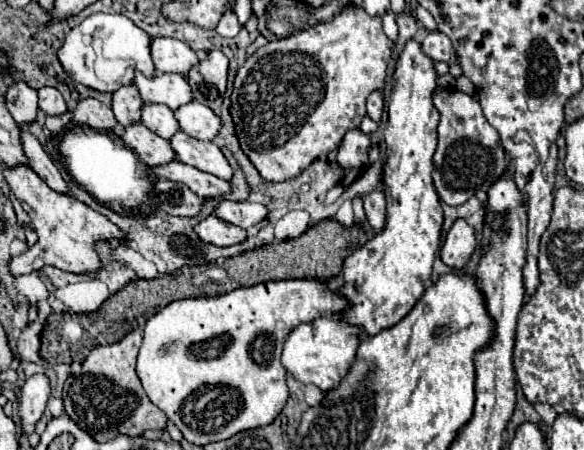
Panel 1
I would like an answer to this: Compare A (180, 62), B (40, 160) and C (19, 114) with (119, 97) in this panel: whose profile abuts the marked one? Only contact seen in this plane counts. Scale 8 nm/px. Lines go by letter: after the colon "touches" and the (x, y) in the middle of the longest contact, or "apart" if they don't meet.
A: apart
B: apart
C: apart

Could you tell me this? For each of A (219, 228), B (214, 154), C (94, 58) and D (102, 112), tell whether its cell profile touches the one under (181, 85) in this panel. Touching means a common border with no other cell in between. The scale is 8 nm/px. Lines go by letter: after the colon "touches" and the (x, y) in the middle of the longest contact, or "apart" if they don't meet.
A: apart
B: apart
C: touches (142, 74)
D: apart

